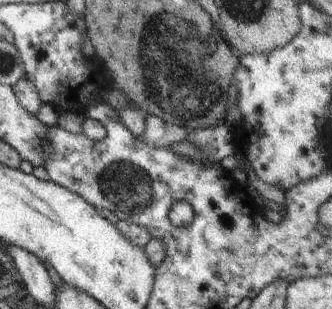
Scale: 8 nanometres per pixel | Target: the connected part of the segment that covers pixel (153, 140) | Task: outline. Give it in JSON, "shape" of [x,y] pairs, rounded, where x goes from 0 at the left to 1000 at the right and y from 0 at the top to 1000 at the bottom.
{"shape":[[[446,375],[437,385],[437,424],[407,450],[464,479],[506,479],[563,443],[563,421],[515,401],[494,401],[488,385]]]}

